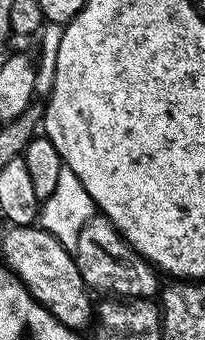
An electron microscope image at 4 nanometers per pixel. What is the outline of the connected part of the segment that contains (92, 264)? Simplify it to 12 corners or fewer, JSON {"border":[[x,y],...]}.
{"border":[[104,216],[74,255],[101,297],[151,300],[157,269]]}

